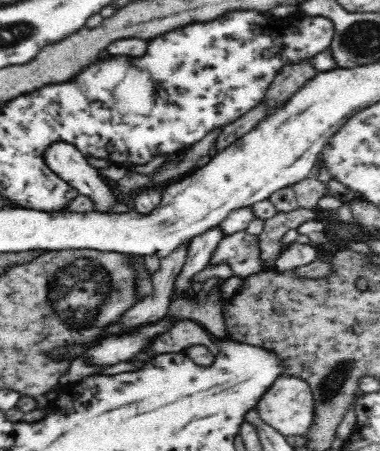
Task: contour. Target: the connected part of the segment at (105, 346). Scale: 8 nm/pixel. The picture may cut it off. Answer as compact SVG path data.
M161 320L154 324L147 324L134 334L121 334L120 336L105 336L98 344L95 344L83 356L89 363L99 365L115 365L121 361L131 361L133 355L147 348L147 343L165 331L169 331L172 325L169 320Z

